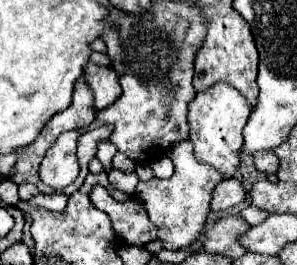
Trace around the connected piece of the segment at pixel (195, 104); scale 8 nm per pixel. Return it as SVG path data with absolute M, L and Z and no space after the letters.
M217 82L201 92L189 102L189 126L191 142L195 146L197 160L219 168L225 176L233 176L239 166L239 148L243 146L243 128L249 120L251 104L247 98L231 84Z

